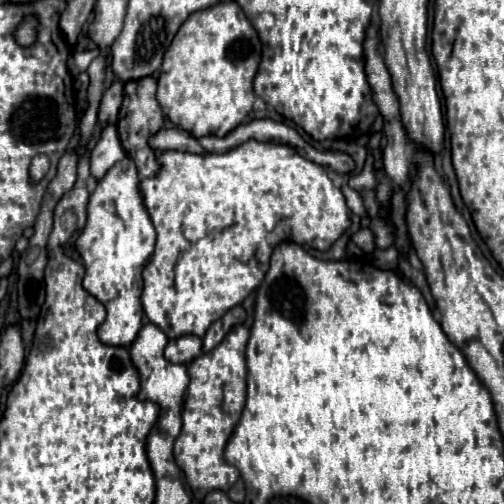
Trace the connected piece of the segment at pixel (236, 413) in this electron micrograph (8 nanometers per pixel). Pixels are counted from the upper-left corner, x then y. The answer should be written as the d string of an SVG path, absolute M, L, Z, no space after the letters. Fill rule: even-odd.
M234 326L224 342L214 350L198 356L188 364L190 384L186 388L182 410L182 432L174 440L174 458L182 468L196 498L202 498L210 490L228 492L238 480L240 472L224 460L224 446L240 420L246 400L246 326Z

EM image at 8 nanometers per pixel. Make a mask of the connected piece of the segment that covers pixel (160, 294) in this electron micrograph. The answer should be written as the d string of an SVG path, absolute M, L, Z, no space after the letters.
M248 140L244 144L240 144L238 148L224 152L224 154L190 154L190 152L180 152L180 150L166 150L158 156L158 164L160 170L156 172L156 176L152 178L142 178L140 180L140 192L144 198L144 206L152 218L152 224L156 228L156 250L150 258L150 262L146 264L142 278L144 278L144 290L142 290L142 306L144 312L148 316L148 320L152 324L156 324L168 338L176 338L176 336L184 336L184 334L194 334L194 336L204 336L208 326L222 318L224 312L228 312L230 308L242 304L242 300L260 284L260 280L264 278L268 264L270 264L270 256L274 246L282 240L282 238L290 238L300 246L310 246L316 250L328 250L338 238L340 234L350 226L350 218L348 218L348 206L344 200L344 194L340 192L340 188L334 186L334 182L330 180L328 172L324 170L324 166L302 158L292 146L288 144L268 144L268 142L258 142L258 140Z

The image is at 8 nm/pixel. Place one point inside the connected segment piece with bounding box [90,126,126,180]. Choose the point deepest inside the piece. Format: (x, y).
(108, 150)

